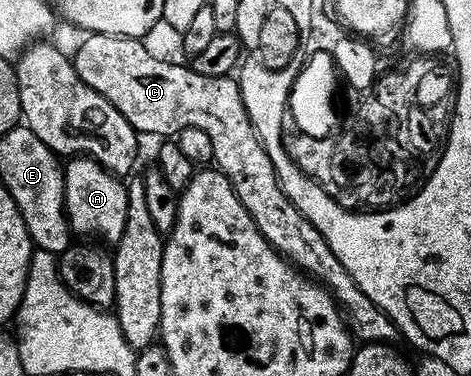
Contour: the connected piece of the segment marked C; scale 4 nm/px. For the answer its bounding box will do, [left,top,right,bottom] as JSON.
[72,33,400,343]

